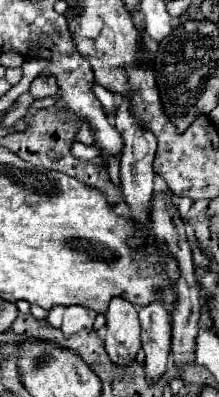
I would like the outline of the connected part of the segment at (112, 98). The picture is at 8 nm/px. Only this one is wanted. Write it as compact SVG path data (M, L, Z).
M93 83L93 93L95 93L95 97L101 101L101 105L103 105L103 109L105 109L107 113L111 113L111 111L117 109L119 99L117 99L117 95L111 95L111 91L107 91L105 87Z

